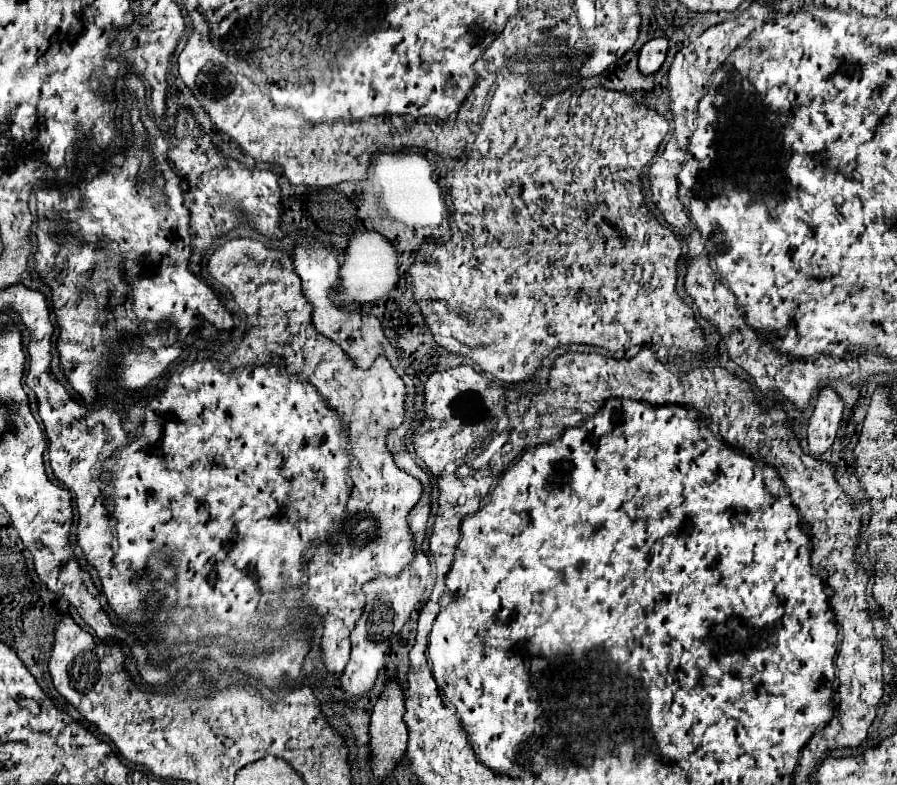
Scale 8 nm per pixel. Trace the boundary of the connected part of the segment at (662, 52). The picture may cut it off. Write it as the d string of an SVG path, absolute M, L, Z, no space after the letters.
M655 38L647 42L639 52L639 70L641 74L653 74L661 68L667 56L667 38Z

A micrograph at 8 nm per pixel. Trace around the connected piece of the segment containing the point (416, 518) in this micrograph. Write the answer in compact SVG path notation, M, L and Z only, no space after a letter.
M387 434L387 448L391 450L395 464L423 484L423 494L421 494L415 510L411 510L411 518L409 518L411 534L415 538L415 562L411 562L411 566L407 566L407 572L403 570L403 574L397 574L395 578L387 578L387 576L379 574L379 578L371 578L369 582L363 584L363 592L365 592L367 602L365 602L361 618L355 624L355 630L351 632L351 644L353 644L351 660L345 666L345 672L341 674L343 690L349 692L349 694L363 694L363 692L373 688L375 678L377 678L377 674L379 674L379 670L383 668L383 662L385 662L385 654L387 654L387 648L389 648L389 638L391 638L391 634L397 634L403 628L403 624L409 620L411 612L417 610L417 606L421 604L423 590L425 590L425 584L427 584L427 576L429 576L429 570L431 570L427 556L421 552L423 532L425 532L427 518L429 518L431 482L429 482L427 474L413 462L409 450L407 448L397 448L397 438L391 438L391 434Z

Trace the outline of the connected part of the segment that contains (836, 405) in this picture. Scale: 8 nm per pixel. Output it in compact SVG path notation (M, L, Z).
M823 386L819 390L819 398L815 404L815 410L809 420L807 428L807 442L809 442L809 452L813 456L821 456L825 450L831 448L839 422L843 418L843 400L837 396L833 386Z

